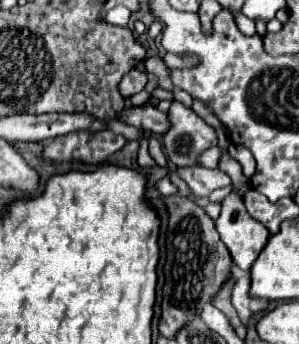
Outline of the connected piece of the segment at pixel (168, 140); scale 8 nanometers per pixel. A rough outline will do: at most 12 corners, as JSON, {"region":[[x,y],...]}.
{"region":[[173,100],[163,150],[175,166],[197,166],[217,134]]}

